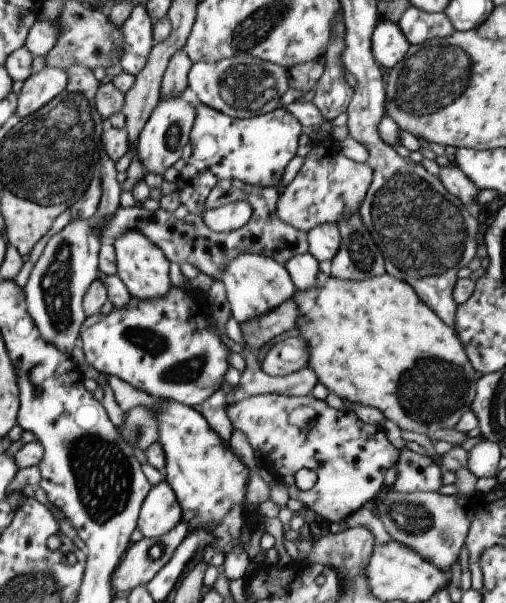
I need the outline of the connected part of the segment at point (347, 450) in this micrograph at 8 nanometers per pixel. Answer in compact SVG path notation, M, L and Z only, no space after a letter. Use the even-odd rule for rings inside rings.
M257 394L225 406L225 413L234 428L239 429L253 450L263 453L263 465L271 469L271 474L285 485L288 497L297 499L305 508L313 510L332 523L345 527L343 523L351 514L369 502L383 486L383 473L397 463L400 450L396 449L383 434L378 425L363 423L347 405L341 410L331 408L325 400L318 400L311 394L306 396L286 396L283 394ZM298 469L312 469L317 473L317 481L305 491L299 490L293 482Z

